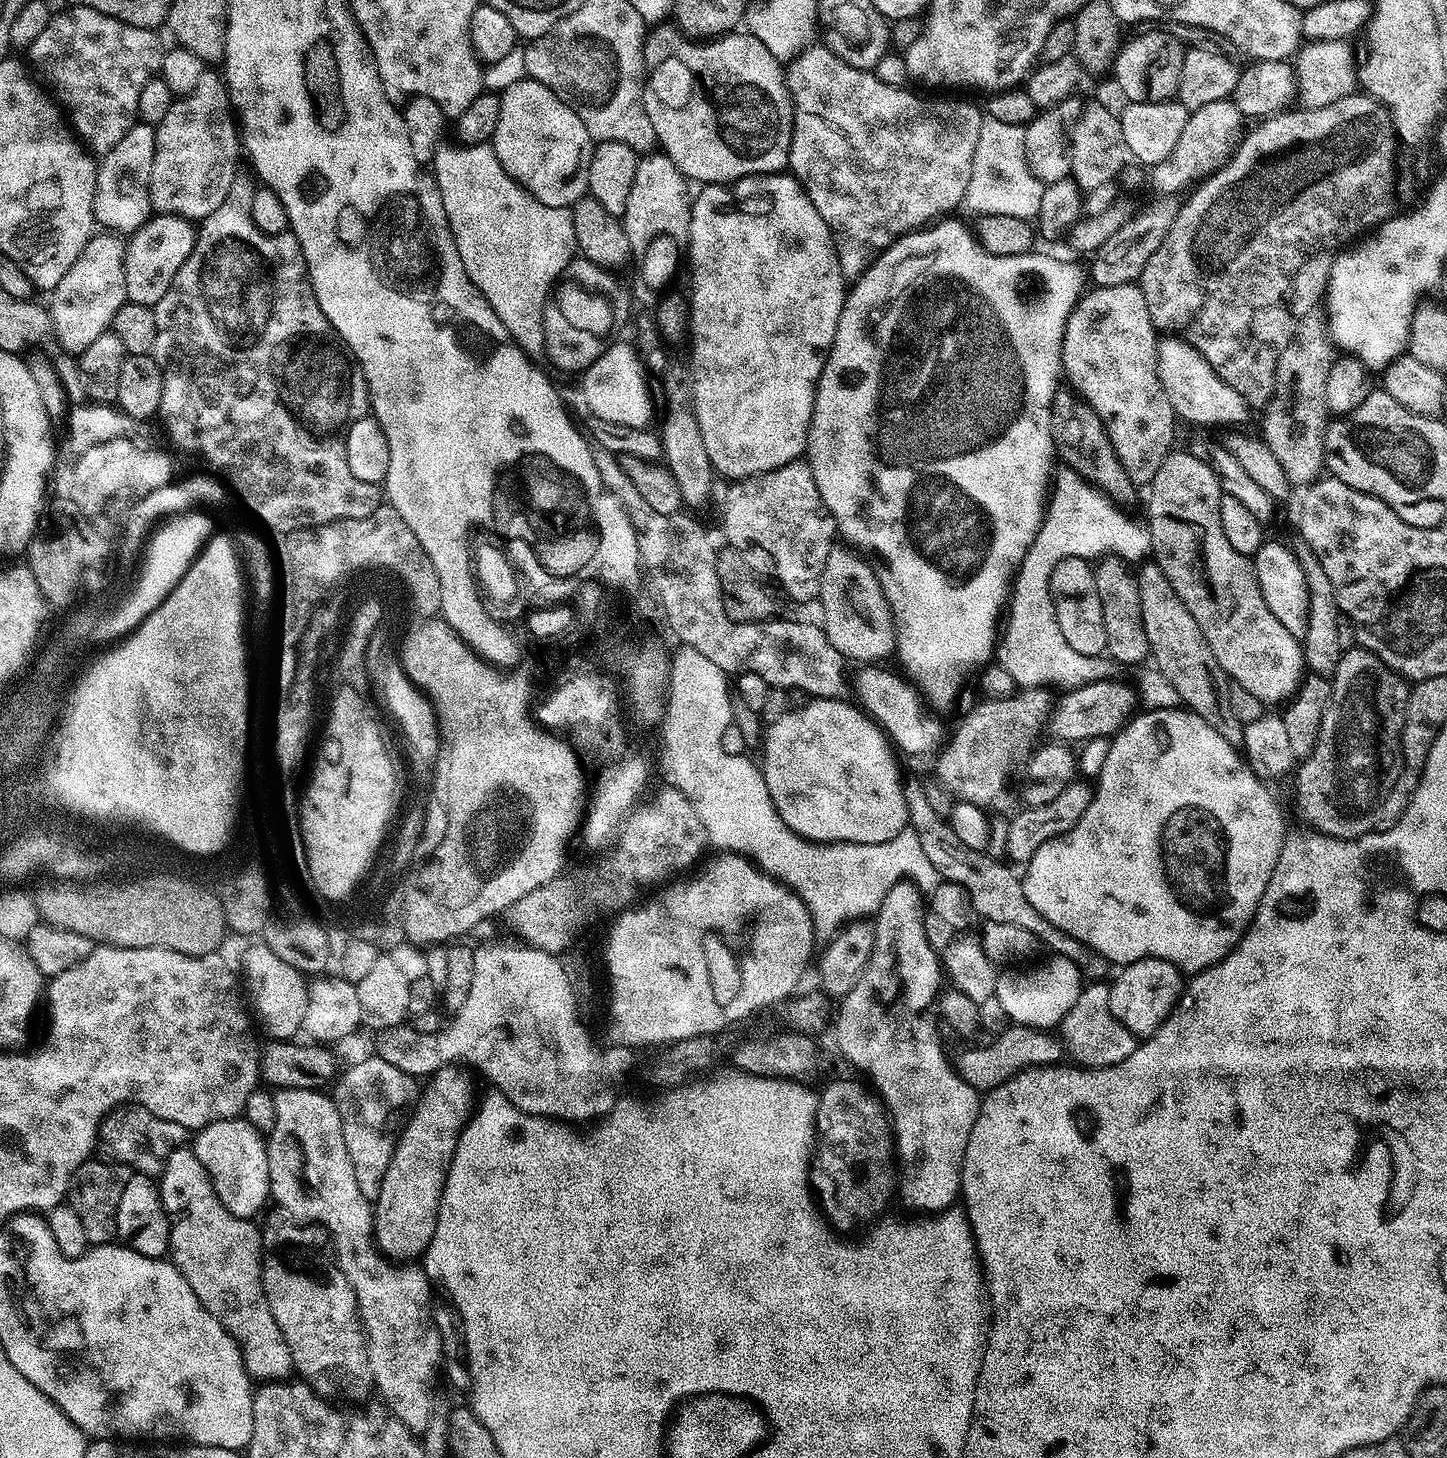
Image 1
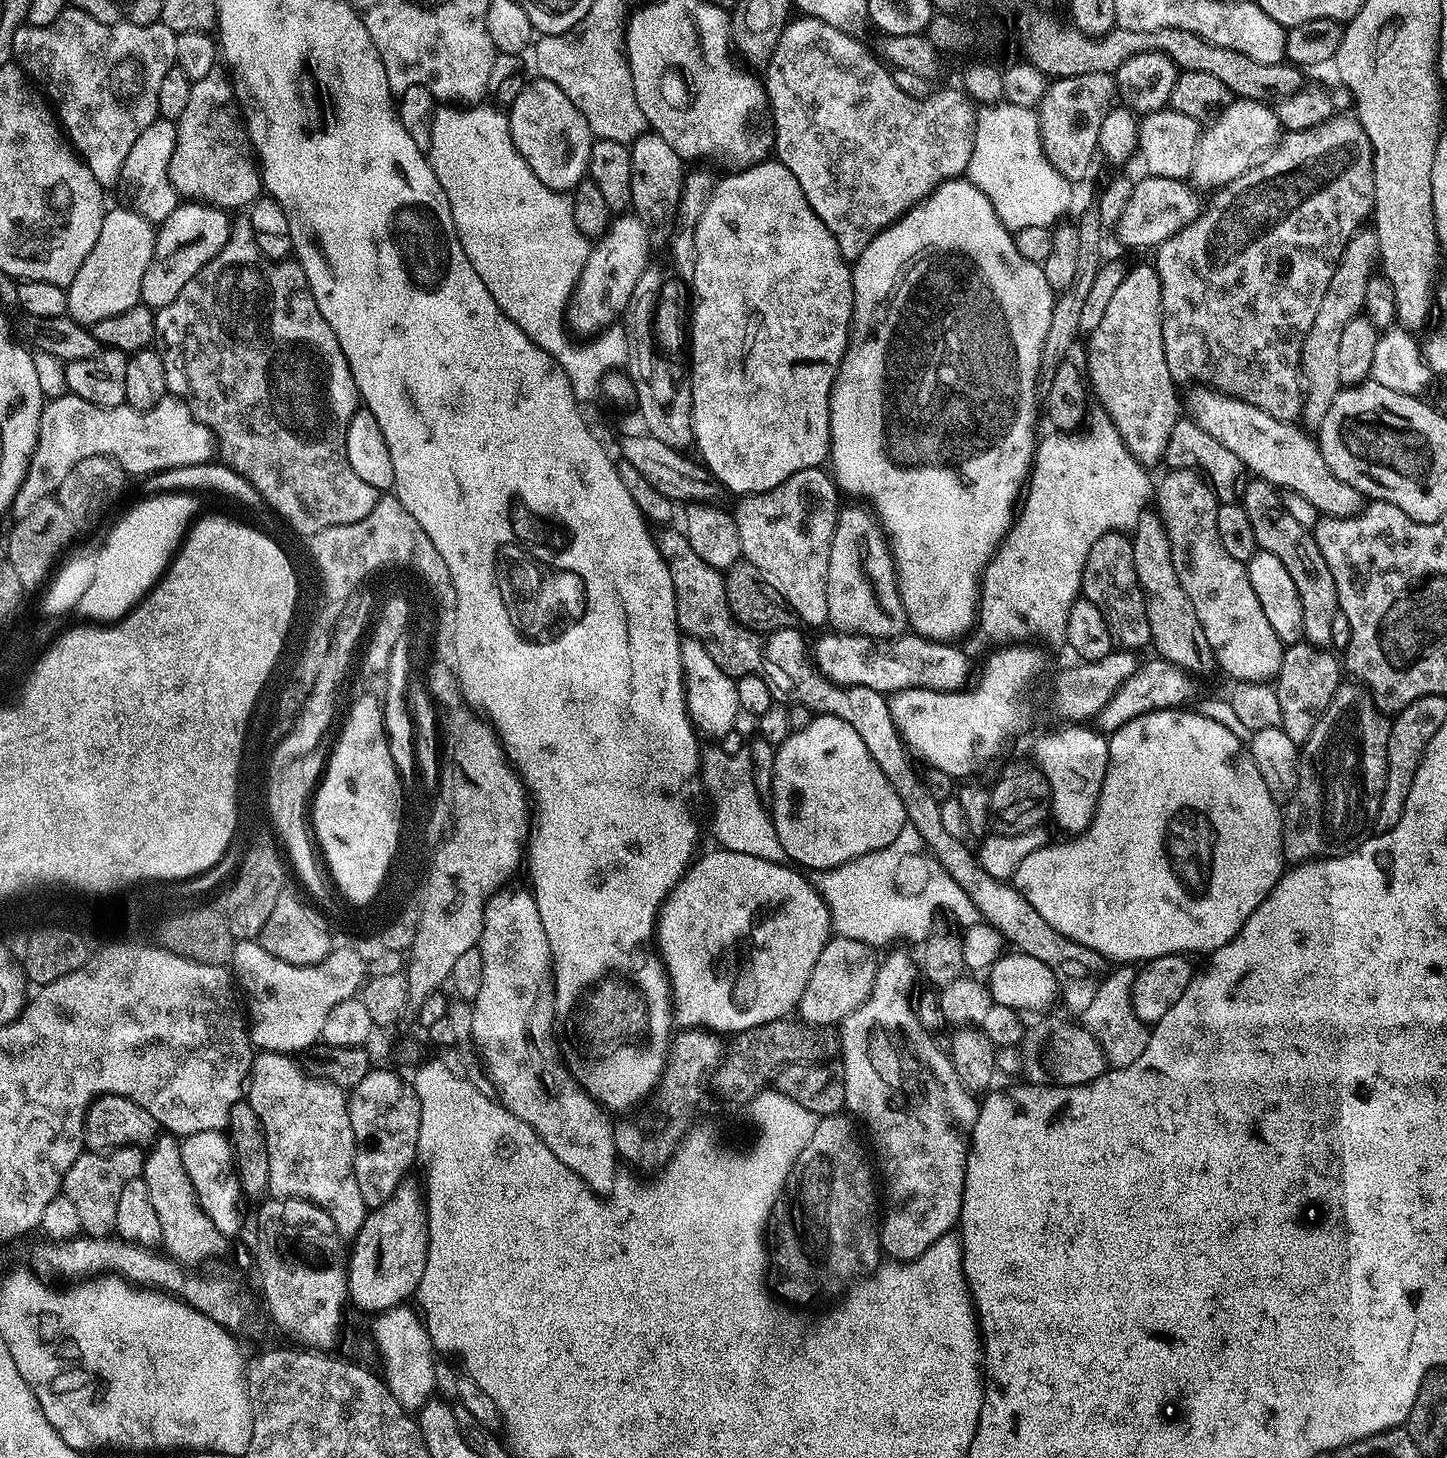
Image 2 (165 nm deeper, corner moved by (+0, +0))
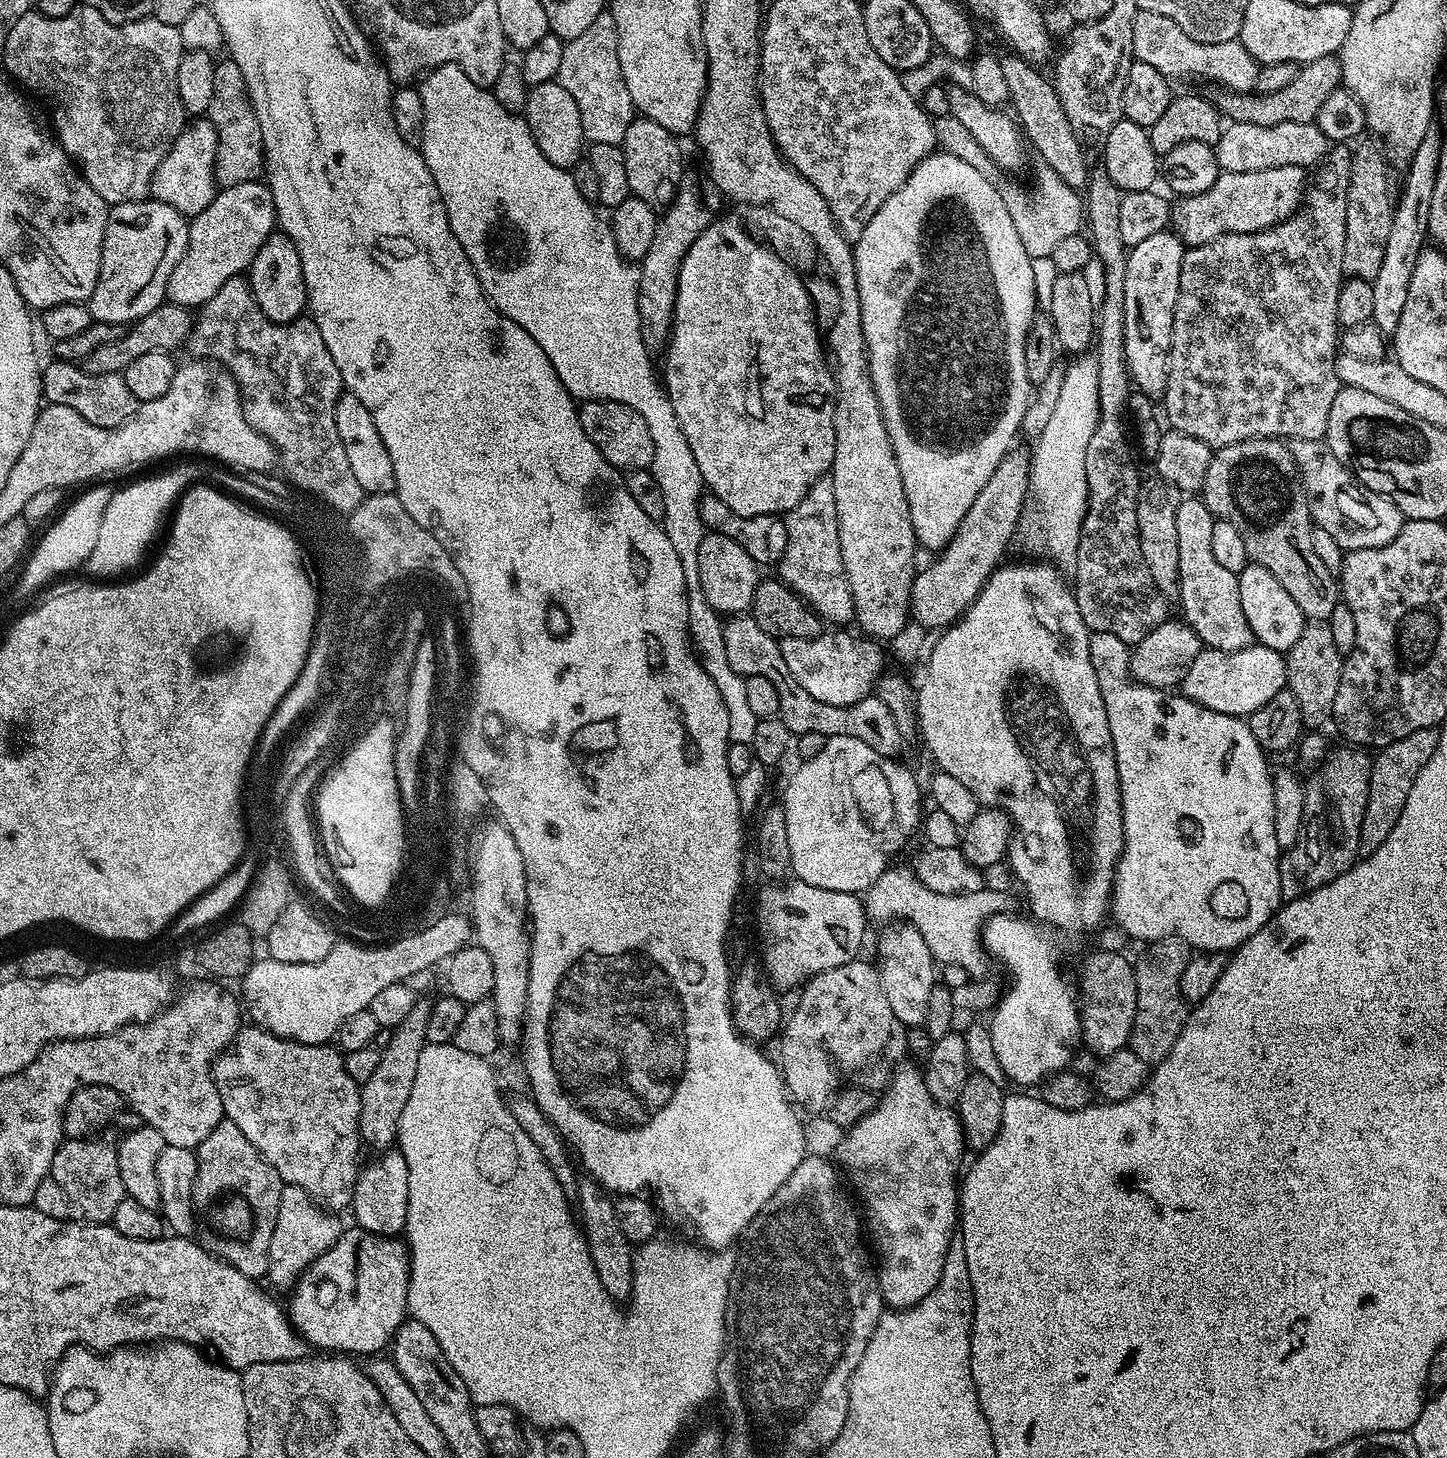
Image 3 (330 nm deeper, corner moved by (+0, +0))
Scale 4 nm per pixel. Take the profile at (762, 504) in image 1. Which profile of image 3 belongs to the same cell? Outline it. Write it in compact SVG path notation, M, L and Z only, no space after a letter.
M825 474L812 483L808 493L783 517L785 550L778 561L779 579L783 580L804 603L832 626L844 626L856 615L848 579L842 566L838 542L838 510L834 506L832 477Z

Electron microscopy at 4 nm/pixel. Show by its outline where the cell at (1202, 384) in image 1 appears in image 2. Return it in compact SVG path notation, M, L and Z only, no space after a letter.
M1204 395L1208 396L1202 397L1196 404L1196 424L1202 426L1206 434L1218 438L1226 450L1231 450L1243 462L1245 469L1249 473L1252 471L1253 477L1264 480L1277 490L1306 498L1306 502L1317 508L1321 517L1360 515L1366 504L1365 497L1332 473L1330 466L1326 466L1326 458L1322 458L1319 443L1313 437L1311 440L1303 427L1274 418L1266 414L1266 410L1258 410L1258 406L1250 406L1232 397Z

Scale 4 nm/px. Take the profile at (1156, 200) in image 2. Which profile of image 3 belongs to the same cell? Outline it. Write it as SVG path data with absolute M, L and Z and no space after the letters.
M1299 164L1253 172L1221 171L1219 178L1202 194L1180 196L1171 205L1170 224L1185 245L1205 244L1228 232L1260 232L1296 213L1304 198L1305 169Z

